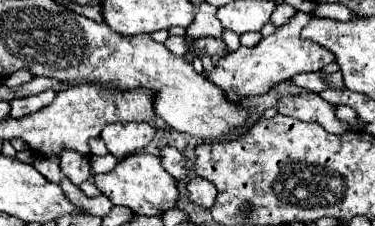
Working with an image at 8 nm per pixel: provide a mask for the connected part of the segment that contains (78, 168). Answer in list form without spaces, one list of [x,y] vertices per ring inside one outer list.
[[[64,150],[64,154],[60,154],[60,168],[74,186],[80,186],[90,178],[90,158],[76,154],[74,150]]]

